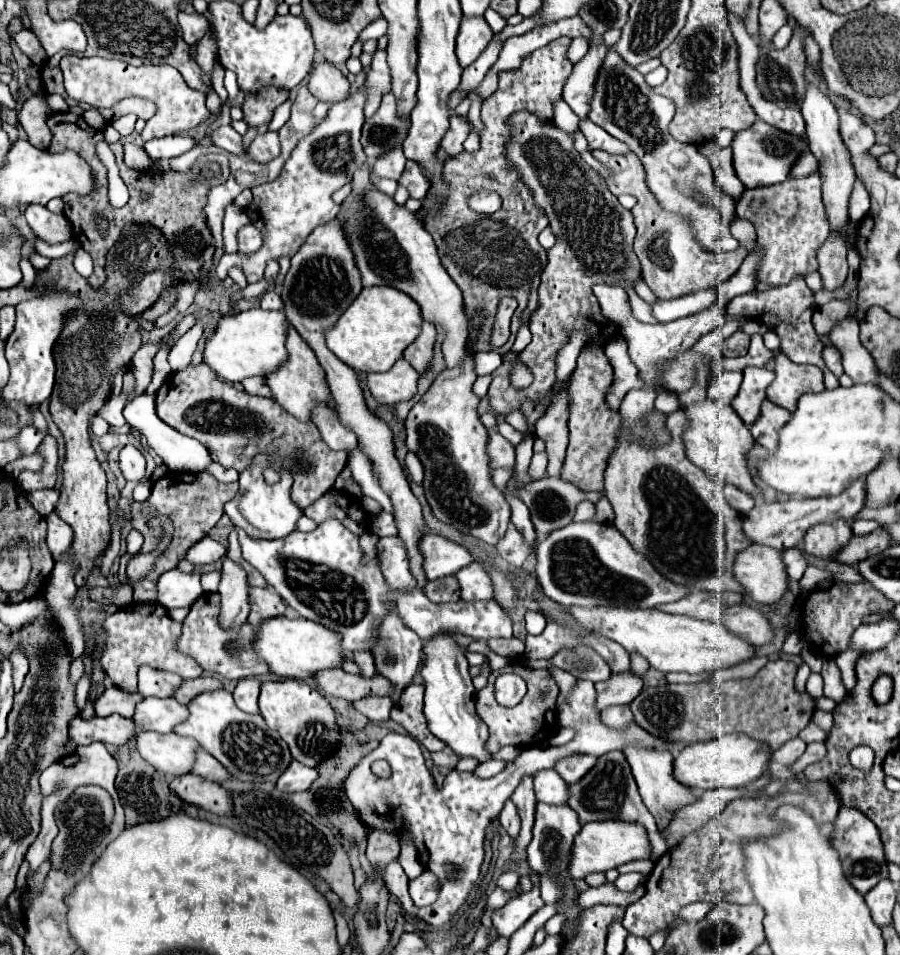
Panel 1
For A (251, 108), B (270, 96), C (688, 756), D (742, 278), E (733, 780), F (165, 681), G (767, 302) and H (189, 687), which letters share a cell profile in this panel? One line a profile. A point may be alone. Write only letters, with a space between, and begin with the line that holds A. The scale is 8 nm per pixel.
A B
C E
D
F
G
H

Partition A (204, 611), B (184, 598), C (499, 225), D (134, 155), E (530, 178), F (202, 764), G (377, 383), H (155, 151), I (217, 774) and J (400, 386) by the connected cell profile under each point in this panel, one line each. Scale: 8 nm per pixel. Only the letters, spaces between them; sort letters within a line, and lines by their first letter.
A
B
C
D
E
F I
G J
H

